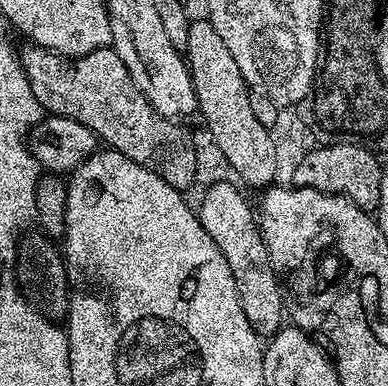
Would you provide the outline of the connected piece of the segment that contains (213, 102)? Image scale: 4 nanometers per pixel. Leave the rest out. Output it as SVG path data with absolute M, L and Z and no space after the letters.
M192 19L189 38L185 49L185 59L191 69L191 81L195 87L195 97L199 103L197 112L207 123L207 132L215 143L223 160L240 176L238 179L251 188L266 189L276 183L277 146L273 146L271 130L261 126L249 106L249 85L241 74L229 46L225 46L221 34L217 34L210 19Z

